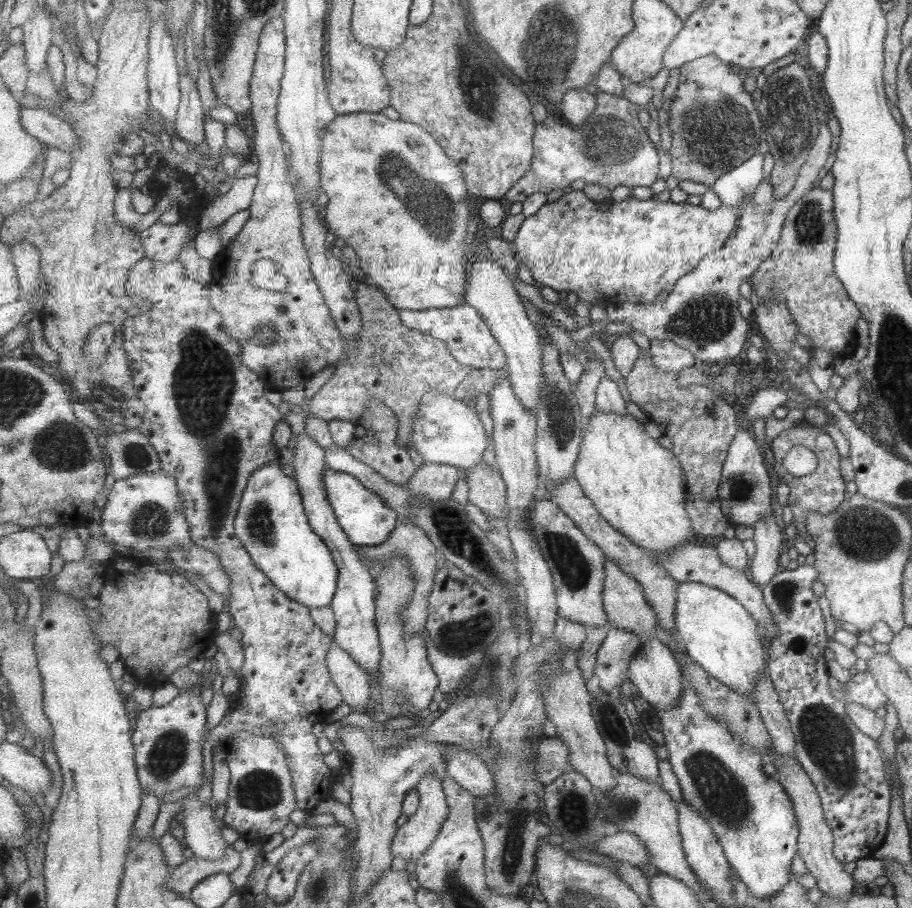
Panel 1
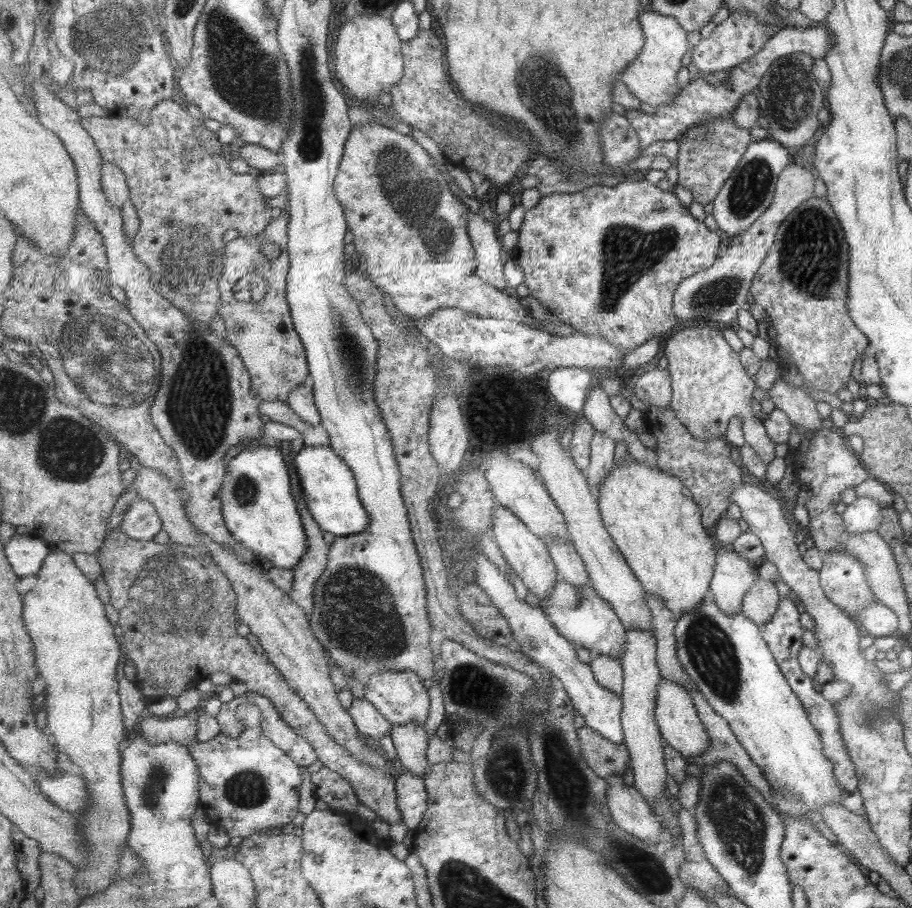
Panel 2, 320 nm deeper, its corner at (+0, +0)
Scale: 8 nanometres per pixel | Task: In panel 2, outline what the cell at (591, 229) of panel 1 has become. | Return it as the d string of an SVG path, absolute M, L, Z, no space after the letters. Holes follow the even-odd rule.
M622 175L622 183L613 187L587 186L582 191L573 194L558 194L542 196L538 205L526 213L522 227L521 237L517 246L517 262L525 273L524 285L530 291L530 296L538 299L552 314L556 315L565 325L575 329L575 333L583 335L601 335L613 346L622 350L625 355L631 354L642 342L657 336L667 336L667 330L677 324L676 313L673 312L672 295L677 286L687 279L688 276L696 275L697 272L706 271L717 260L718 248L721 238L708 226L693 220L691 214L679 206L671 188L661 190L656 185L650 184L641 175Z

